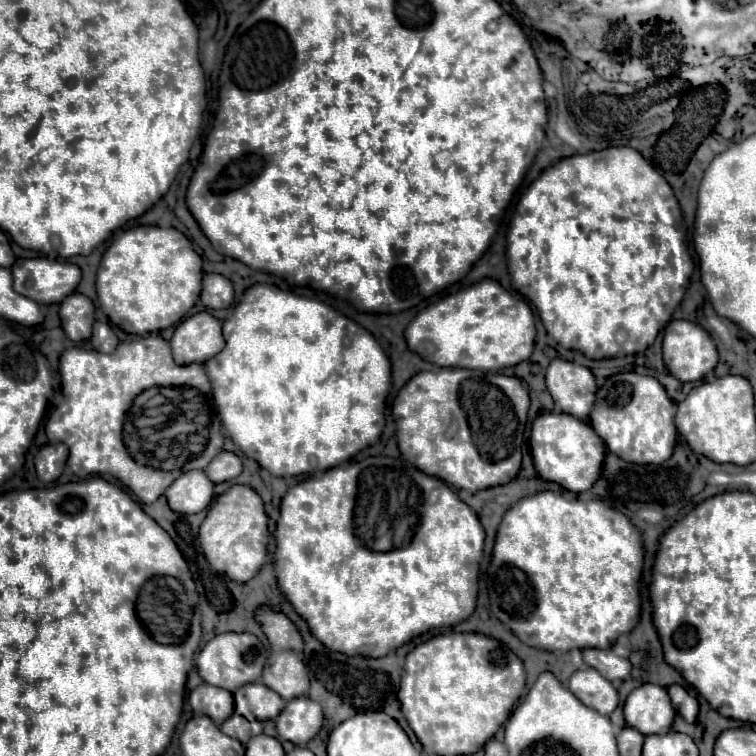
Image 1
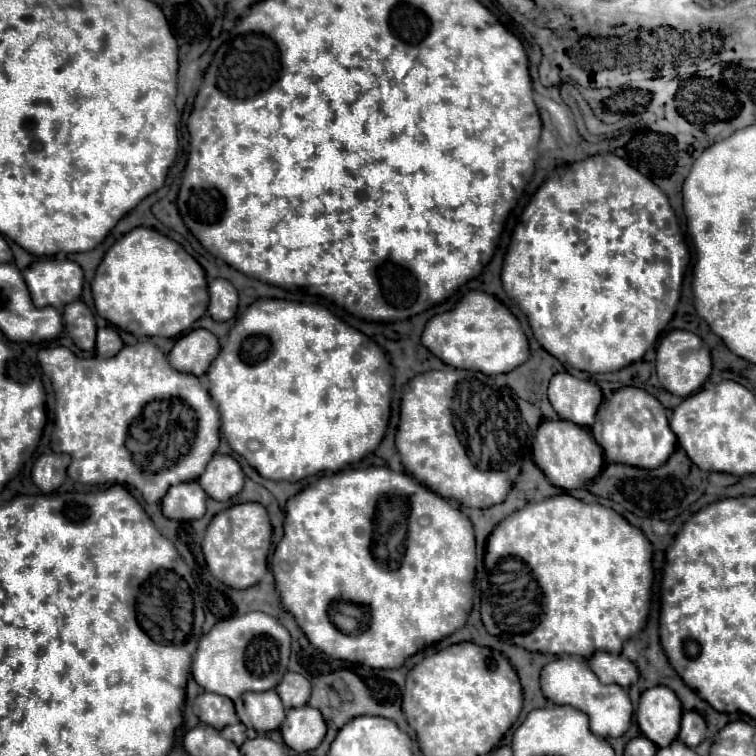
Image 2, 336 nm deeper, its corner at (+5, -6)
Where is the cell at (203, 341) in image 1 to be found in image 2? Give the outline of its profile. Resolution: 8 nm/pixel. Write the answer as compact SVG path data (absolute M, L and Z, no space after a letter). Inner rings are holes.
M197 328L197 330L191 330L189 334L181 336L175 342L175 346L169 354L169 362L179 372L203 376L209 370L209 364L213 362L213 358L217 354L219 354L217 336L211 334L209 330Z

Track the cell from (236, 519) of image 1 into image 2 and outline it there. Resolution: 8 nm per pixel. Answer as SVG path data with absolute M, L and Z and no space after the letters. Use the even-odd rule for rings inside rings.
M245 502L219 512L207 526L201 542L209 572L229 588L255 586L267 572L267 552L271 548L271 522L267 510L257 502Z

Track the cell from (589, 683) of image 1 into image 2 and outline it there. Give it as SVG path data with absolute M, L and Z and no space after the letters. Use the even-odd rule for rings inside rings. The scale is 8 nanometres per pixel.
M557 658L543 666L541 670L541 690L547 700L557 706L575 706L589 716L589 726L595 736L601 738L619 738L629 730L633 718L633 704L629 692L617 684L601 684L593 670L583 660L575 658Z

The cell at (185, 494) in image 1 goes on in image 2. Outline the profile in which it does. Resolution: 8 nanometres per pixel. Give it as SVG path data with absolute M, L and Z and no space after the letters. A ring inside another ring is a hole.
M197 482L171 486L161 500L163 514L171 520L197 520L205 514L207 494Z

